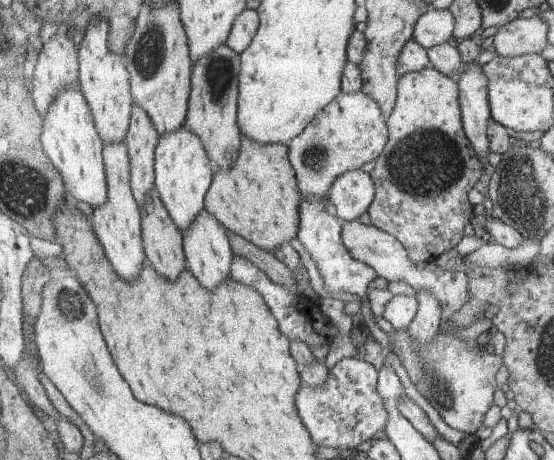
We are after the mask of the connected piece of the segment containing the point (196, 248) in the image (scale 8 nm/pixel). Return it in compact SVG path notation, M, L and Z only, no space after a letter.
M204 209L194 223L183 232L185 240L185 254L187 268L198 277L202 287L216 291L226 279L232 277L232 263L234 263L234 251L228 241L228 227L222 225L208 209Z

